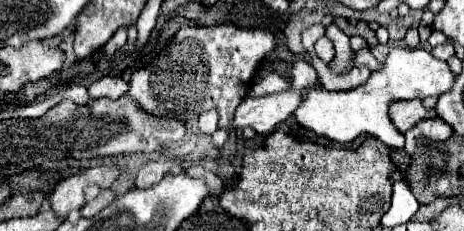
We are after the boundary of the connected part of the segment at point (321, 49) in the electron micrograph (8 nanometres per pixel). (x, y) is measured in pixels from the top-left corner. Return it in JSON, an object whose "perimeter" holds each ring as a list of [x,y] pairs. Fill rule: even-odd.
{"perimeter":[[[322,37],[322,39],[318,39],[316,45],[314,45],[314,53],[316,53],[316,57],[322,59],[324,63],[330,63],[332,57],[334,57],[334,47],[332,47],[332,43],[330,43],[326,37]]]}

